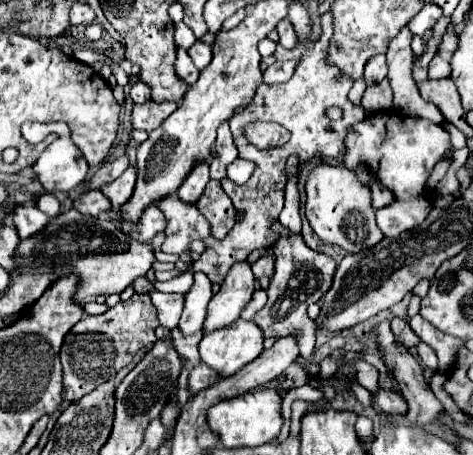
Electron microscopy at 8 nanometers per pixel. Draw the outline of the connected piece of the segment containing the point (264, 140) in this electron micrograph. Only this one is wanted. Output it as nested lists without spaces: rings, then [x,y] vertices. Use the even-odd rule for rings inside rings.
[[[256,121],[254,125],[250,125],[250,129],[246,129],[246,135],[250,137],[250,141],[258,147],[258,149],[266,149],[268,147],[268,139],[282,139],[284,143],[290,138],[290,133],[282,125],[278,123],[262,123]]]

